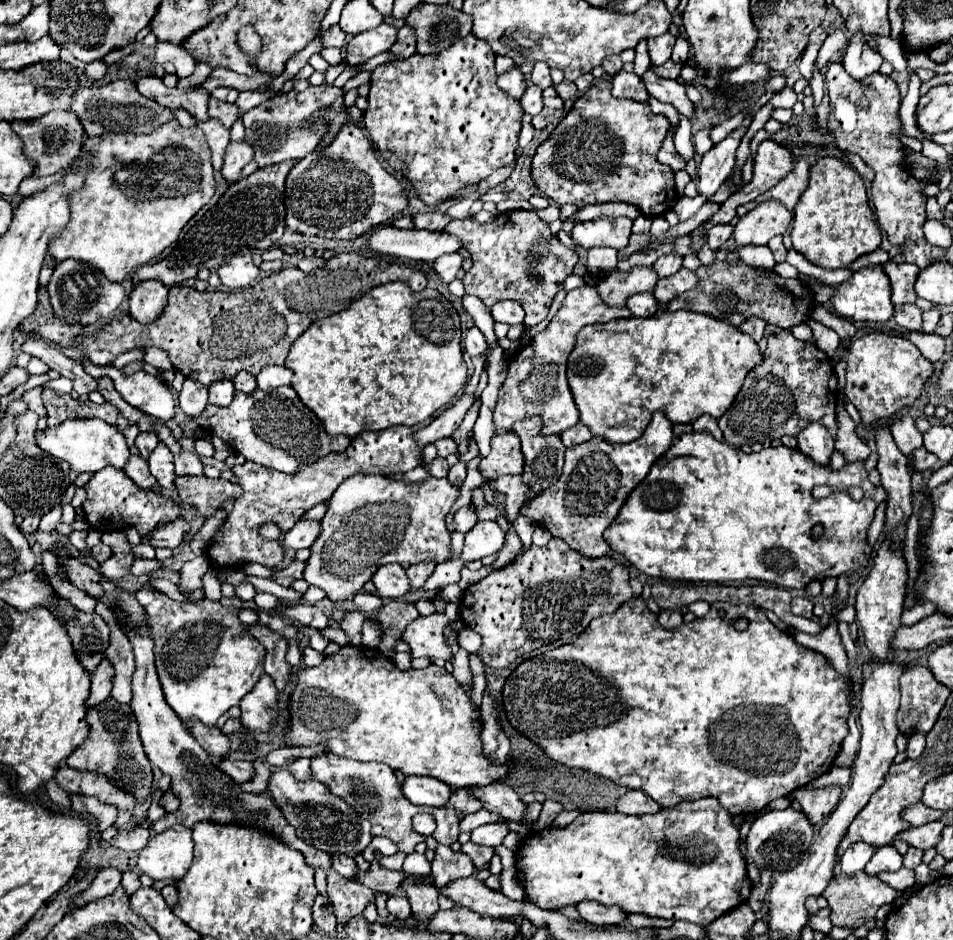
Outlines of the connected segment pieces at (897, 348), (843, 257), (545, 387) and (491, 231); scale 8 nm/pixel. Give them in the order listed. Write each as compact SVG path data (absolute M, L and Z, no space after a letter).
M866 334L862 338L856 338L848 348L844 392L848 400L858 408L862 422L870 426L882 418L892 416L906 404L914 404L920 398L932 370L934 364L926 360L908 338Z
M834 156L820 158L810 168L808 188L802 192L794 206L792 220L792 244L806 260L822 268L846 268L862 254L874 252L882 234L874 222L874 214L868 204L868 194L862 176L846 162Z
M580 286L576 290L570 290L550 324L542 332L538 332L528 346L518 350L508 360L508 376L500 388L500 398L494 410L494 426L512 428L514 422L524 420L532 414L538 414L542 418L544 434L560 434L566 428L574 426L578 422L578 408L566 380L566 364L576 344L576 334L582 326L630 316L632 314L628 308L608 308L600 300L600 294L594 286Z
M516 210L516 212L502 214L494 222L488 222L488 224L478 224L474 218L452 220L446 226L446 232L458 236L474 260L472 268L462 278L466 294L478 296L488 308L500 300L516 300L518 304L522 304L522 308L526 312L526 320L524 320L526 326L536 326L546 318L554 296L558 294L564 280L572 274L572 268L578 262L578 254L574 250L566 248L564 244L560 244L560 240L550 234L548 224L542 222L534 212L528 212L528 210Z

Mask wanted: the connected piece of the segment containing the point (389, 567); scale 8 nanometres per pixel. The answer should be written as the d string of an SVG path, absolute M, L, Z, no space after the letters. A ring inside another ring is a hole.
M384 564L372 576L372 582L380 598L400 598L410 592L410 580L400 564Z

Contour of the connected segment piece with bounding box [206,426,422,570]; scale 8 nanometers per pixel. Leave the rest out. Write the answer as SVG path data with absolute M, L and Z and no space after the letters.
M400 426L380 432L362 432L360 436L352 438L352 444L344 452L332 452L332 456L324 456L324 460L316 460L316 464L304 464L304 468L300 468L296 476L288 476L284 472L276 472L252 462L234 466L232 472L240 480L244 492L234 500L232 512L206 548L210 564L218 570L232 570L242 568L244 564L258 562L276 570L284 560L284 548L280 542L260 538L260 526L274 522L282 532L288 532L288 528L292 528L314 504L326 502L346 478L354 474L390 476L410 472L420 466L420 458L422 446L414 442L410 428Z

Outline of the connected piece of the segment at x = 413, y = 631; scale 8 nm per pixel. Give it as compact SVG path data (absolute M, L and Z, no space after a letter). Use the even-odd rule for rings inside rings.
M446 604L446 612L444 614L432 614L426 618L416 618L402 634L402 640L410 646L414 658L420 656L428 656L432 660L442 658L442 660L450 660L452 652L450 646L444 640L444 628L448 622L458 620L460 618L460 606L458 604Z

